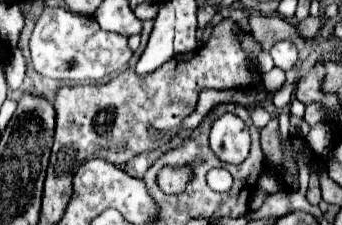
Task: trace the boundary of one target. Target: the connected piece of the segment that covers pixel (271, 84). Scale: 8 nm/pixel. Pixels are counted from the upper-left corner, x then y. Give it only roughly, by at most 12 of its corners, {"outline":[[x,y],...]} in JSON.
{"outline":[[271,70],[263,74],[263,84],[269,92],[283,86],[283,72]]}

